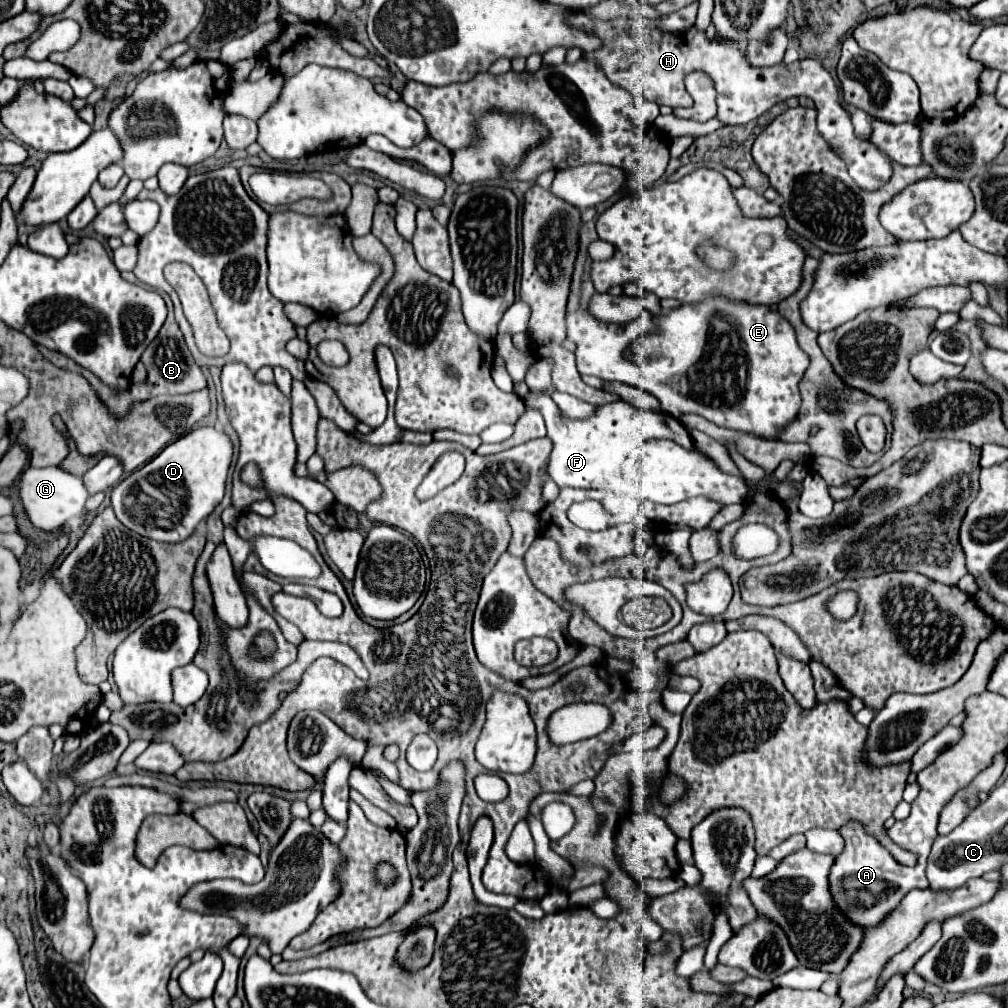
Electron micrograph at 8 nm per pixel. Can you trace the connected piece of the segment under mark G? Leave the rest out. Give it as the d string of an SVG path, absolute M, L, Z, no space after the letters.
M26 467L18 479L18 495L30 523L42 531L60 529L70 517L82 513L82 507L88 499L88 491L86 487L82 487L82 477L70 475L60 467L44 467L44 469Z

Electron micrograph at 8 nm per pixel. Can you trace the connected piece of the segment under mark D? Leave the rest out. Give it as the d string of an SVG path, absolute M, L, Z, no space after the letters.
M214 427L190 431L112 489L112 509L118 521L154 541L180 543L188 539L222 501L232 453L224 431Z

